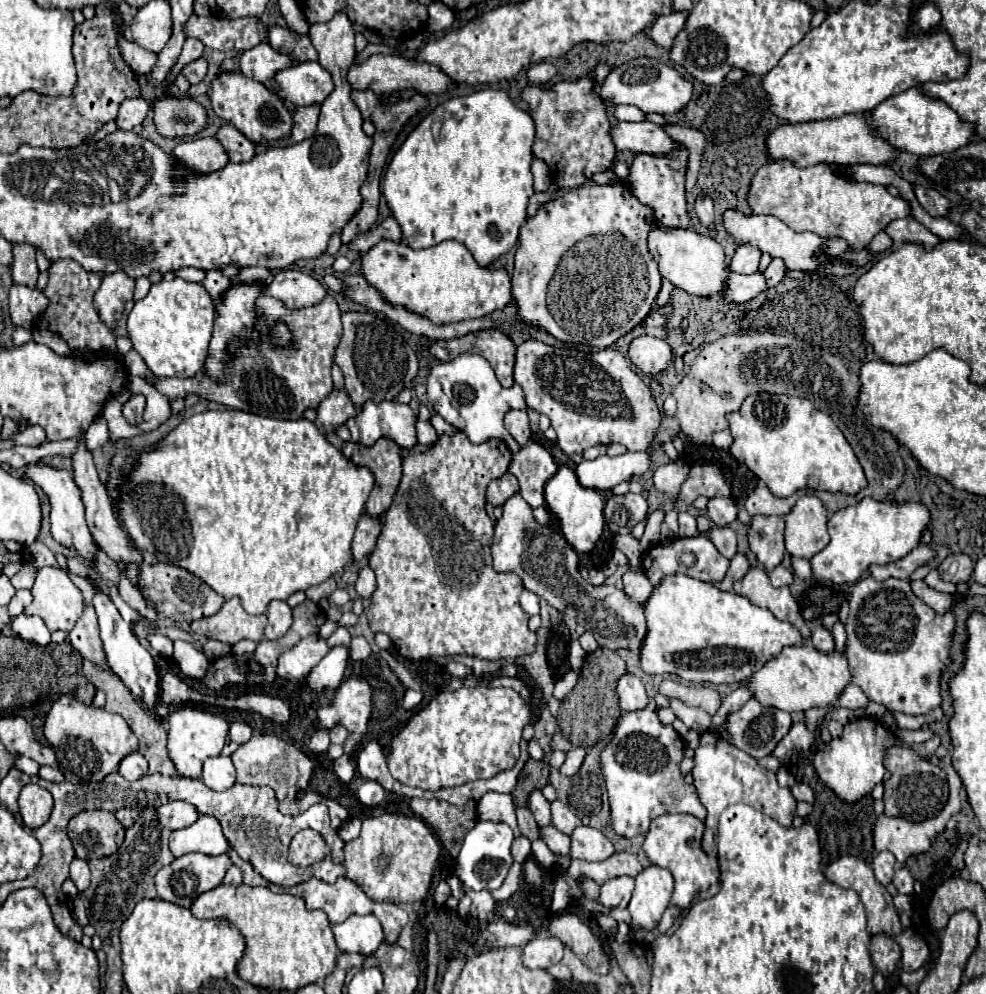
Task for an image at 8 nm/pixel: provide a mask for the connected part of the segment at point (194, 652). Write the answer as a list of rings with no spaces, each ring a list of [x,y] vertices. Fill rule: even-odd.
[[[174,641],[174,661],[178,663],[180,671],[186,675],[186,677],[194,677],[194,679],[200,679],[204,677],[204,669],[200,667],[200,653],[192,643],[188,641]],[[200,671],[200,673],[196,673]]]

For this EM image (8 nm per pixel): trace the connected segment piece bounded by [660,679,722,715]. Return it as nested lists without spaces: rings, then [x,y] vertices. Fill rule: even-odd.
[[[664,679],[660,683],[660,693],[668,699],[676,697],[676,699],[684,701],[686,705],[700,707],[710,715],[716,715],[720,705],[722,705],[720,693],[716,689],[704,687],[704,685],[682,685],[682,683],[676,683],[672,679]]]

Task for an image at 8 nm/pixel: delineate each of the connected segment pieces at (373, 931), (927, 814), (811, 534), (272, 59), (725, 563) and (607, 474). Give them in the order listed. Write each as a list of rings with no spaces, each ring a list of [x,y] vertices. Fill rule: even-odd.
[[[350,915],[340,925],[332,925],[336,945],[344,953],[372,955],[384,941],[384,931],[374,915]]]
[[[892,747],[886,753],[886,769],[890,771],[890,779],[884,781],[884,805],[886,815],[904,817],[908,821],[924,821],[940,813],[948,799],[948,783],[942,767],[932,765],[928,759],[918,757],[908,747]]]
[[[804,495],[796,501],[786,519],[786,551],[792,557],[812,559],[828,545],[828,513],[816,495]]]
[[[268,41],[258,43],[256,47],[244,51],[240,57],[240,71],[244,75],[260,81],[274,93],[278,93],[278,91],[276,91],[276,83],[272,83],[272,75],[276,75],[276,71],[284,71],[284,67],[292,67],[292,65],[296,65],[296,61],[290,55],[276,51]]]
[[[698,535],[698,537],[688,537],[688,539],[676,539],[664,547],[656,545],[654,549],[650,549],[650,553],[644,555],[642,567],[646,569],[646,577],[652,581],[652,585],[660,583],[660,579],[664,579],[664,575],[676,575],[676,573],[684,573],[694,579],[714,583],[714,581],[724,579],[724,575],[730,567],[730,561],[724,559],[724,555],[720,555],[720,551],[716,551],[712,541]]]
[[[658,443],[646,453],[624,453],[620,457],[602,455],[594,461],[582,461],[576,467],[578,481],[590,489],[612,489],[622,481],[640,477],[650,467],[650,455],[658,449]]]

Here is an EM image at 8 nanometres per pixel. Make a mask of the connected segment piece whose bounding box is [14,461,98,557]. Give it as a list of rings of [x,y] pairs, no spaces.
[[[42,461],[38,463],[28,463],[20,469],[14,469],[18,473],[18,477],[24,477],[36,485],[42,487],[42,491],[48,495],[50,501],[50,533],[52,537],[66,545],[66,547],[74,547],[82,557],[94,557],[96,555],[96,545],[94,539],[90,535],[90,529],[86,525],[86,517],[84,517],[84,503],[80,499],[80,489],[74,483],[72,475],[66,469],[58,469],[52,465],[46,465]]]

